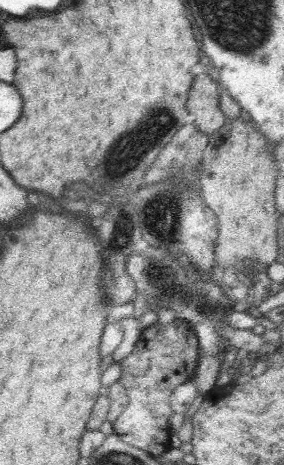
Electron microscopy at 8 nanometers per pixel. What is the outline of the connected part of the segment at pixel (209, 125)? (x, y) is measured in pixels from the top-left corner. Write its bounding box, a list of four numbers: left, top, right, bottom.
[186,72,227,134]

